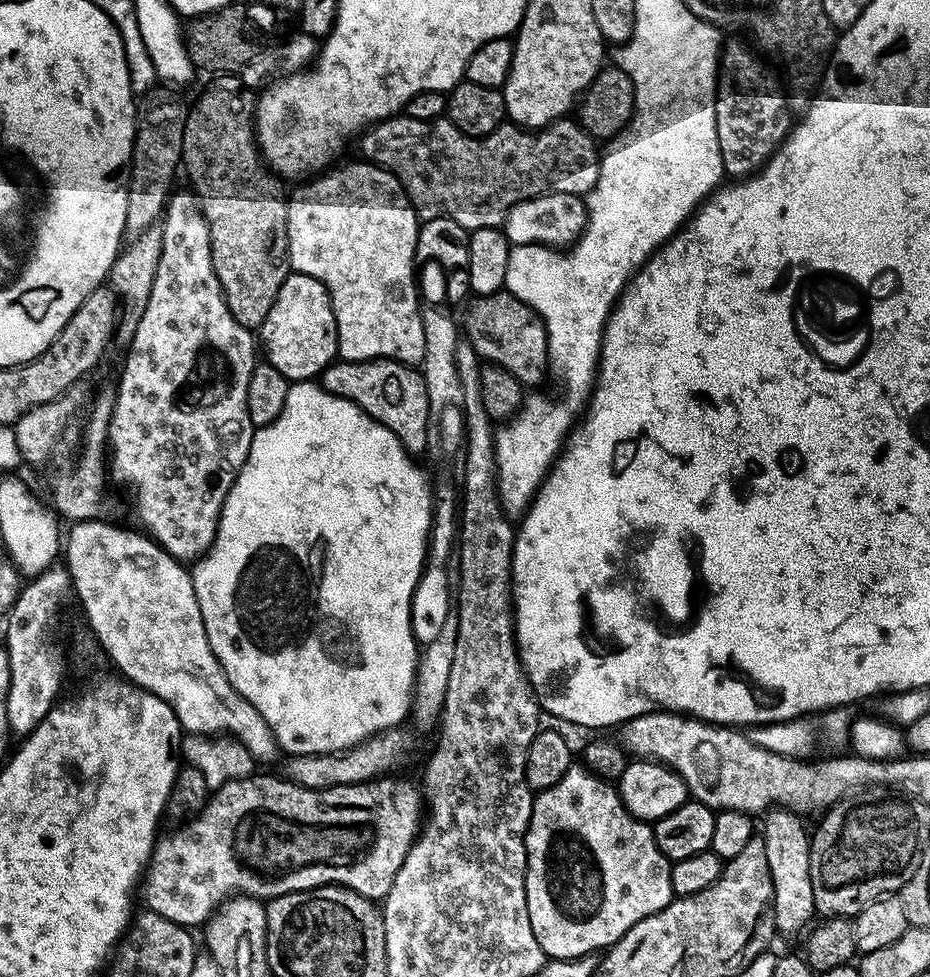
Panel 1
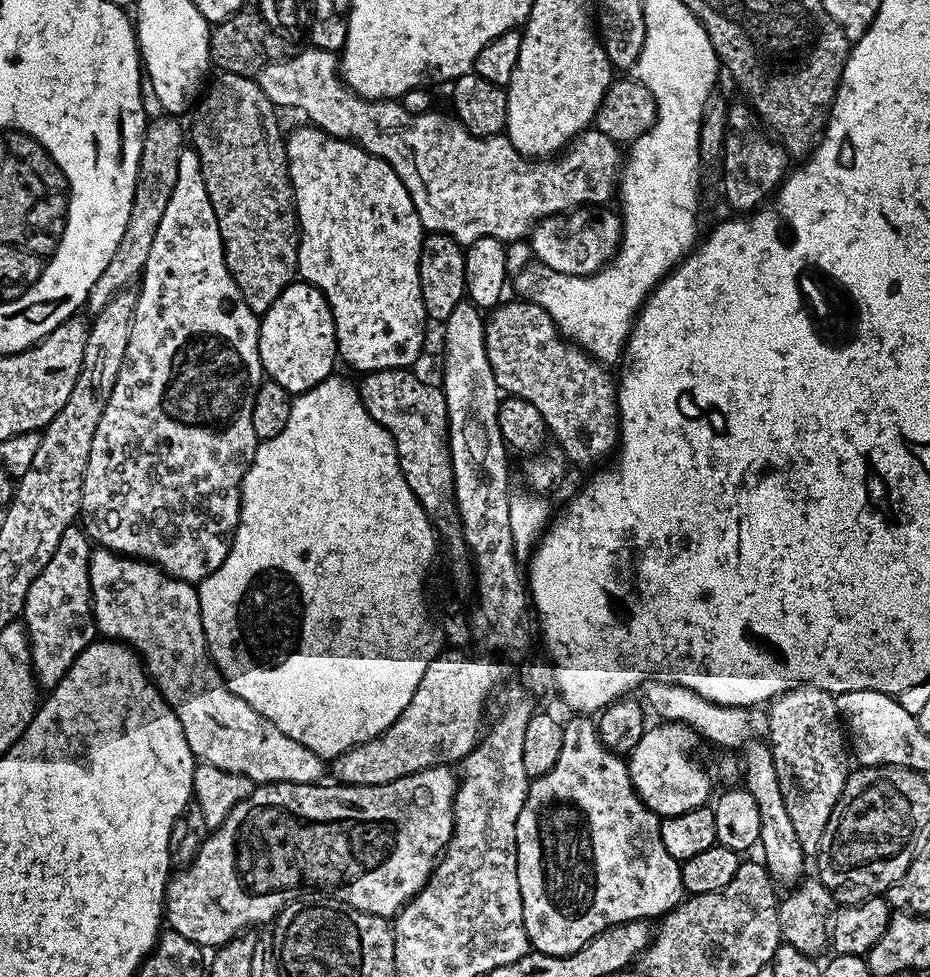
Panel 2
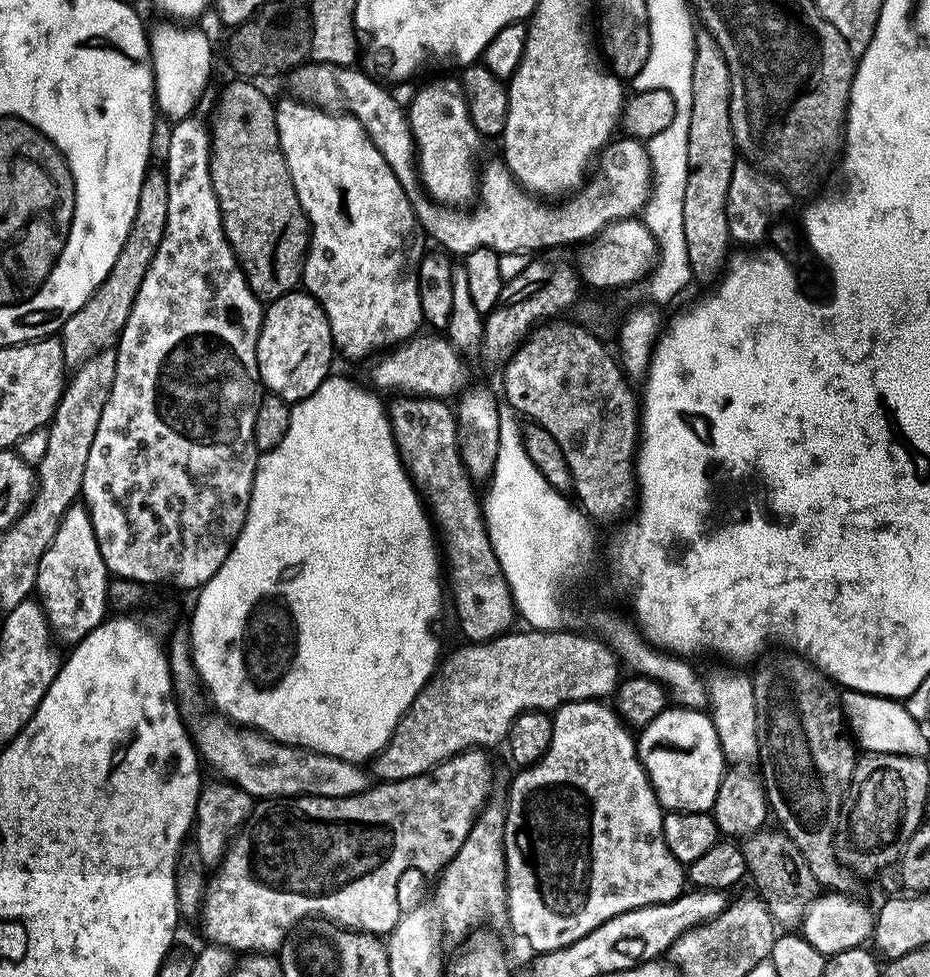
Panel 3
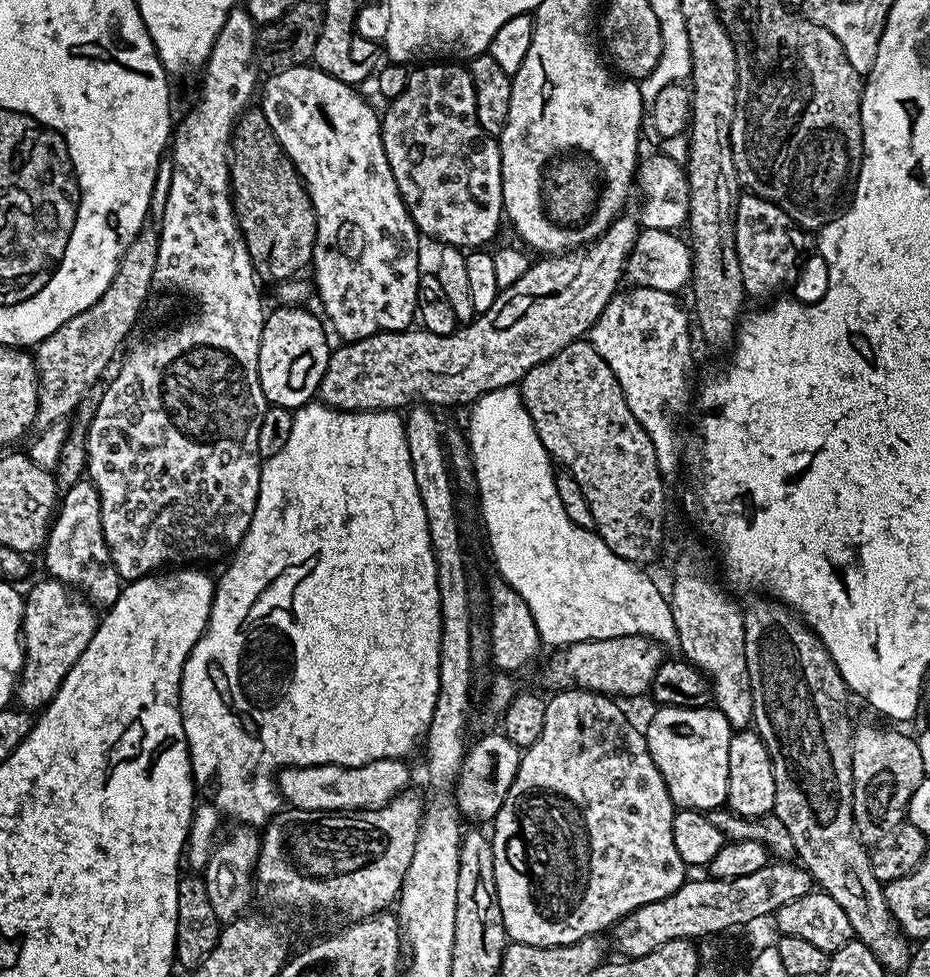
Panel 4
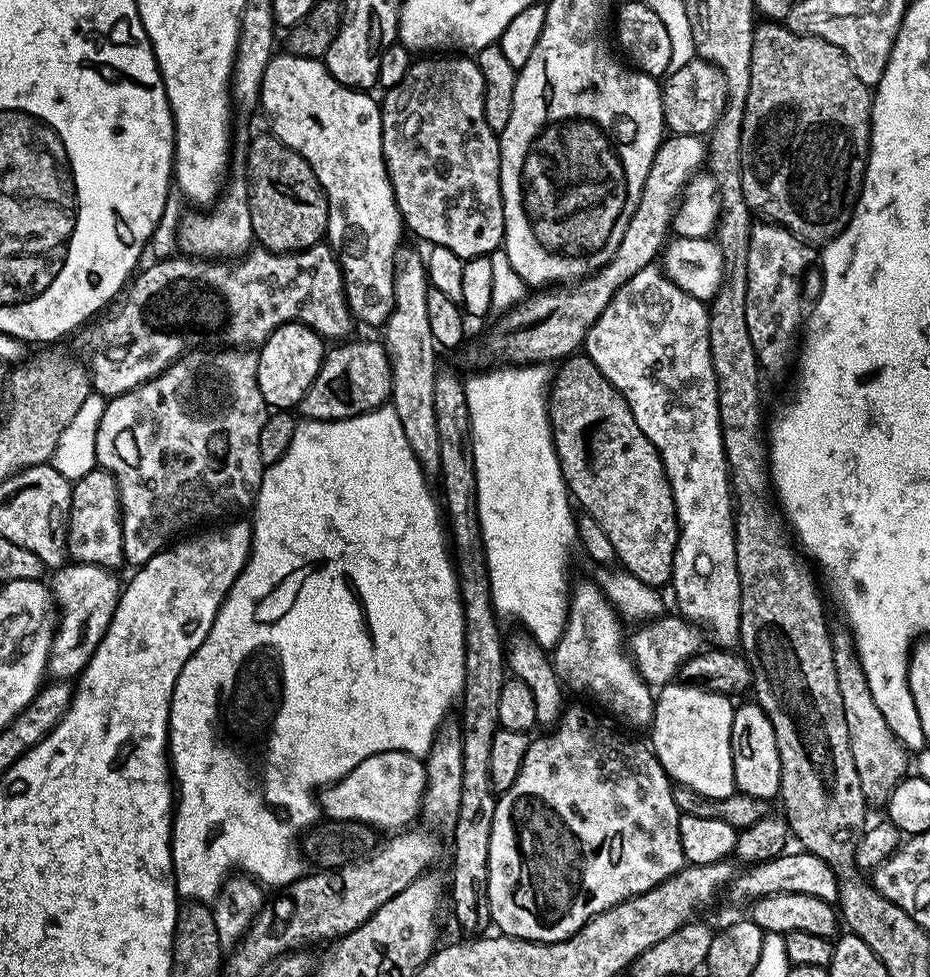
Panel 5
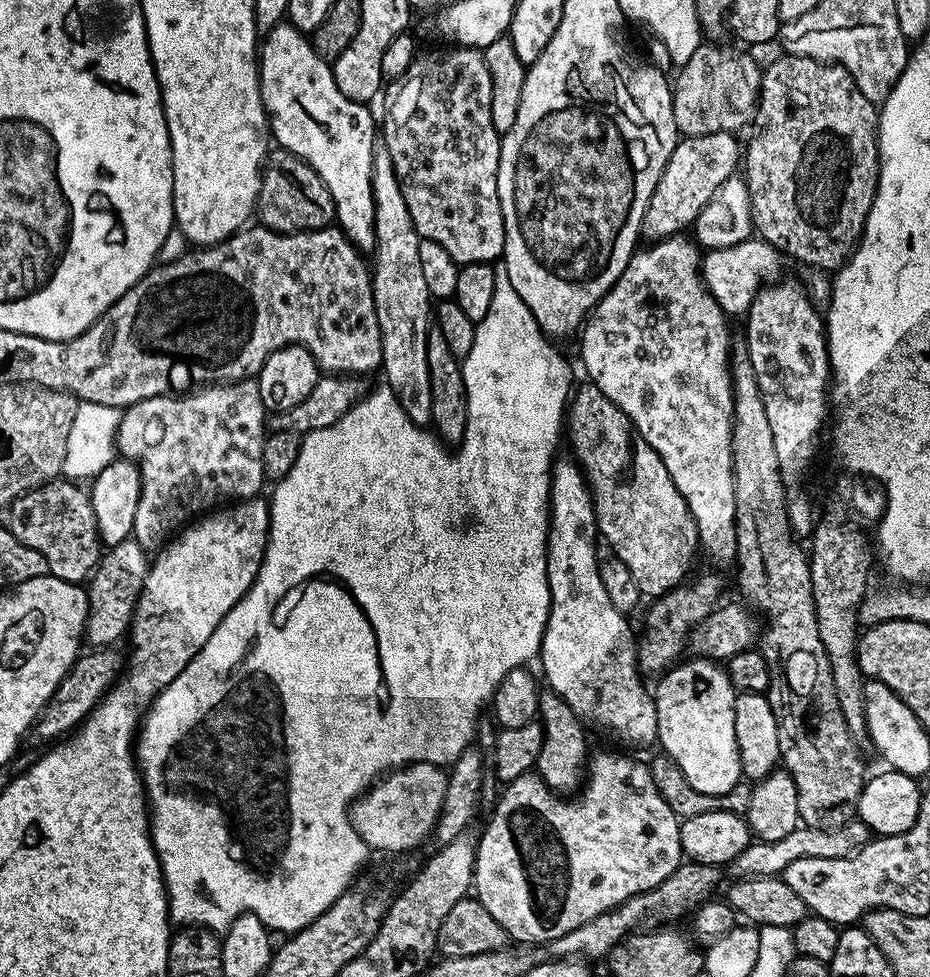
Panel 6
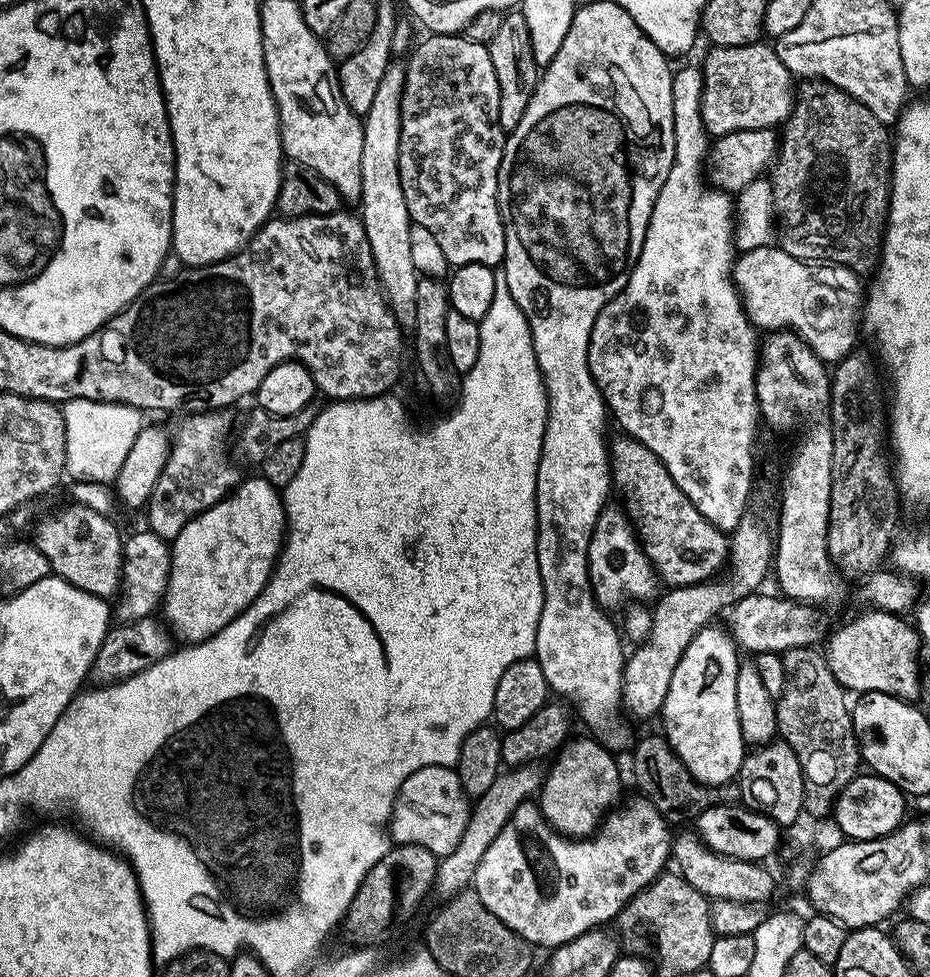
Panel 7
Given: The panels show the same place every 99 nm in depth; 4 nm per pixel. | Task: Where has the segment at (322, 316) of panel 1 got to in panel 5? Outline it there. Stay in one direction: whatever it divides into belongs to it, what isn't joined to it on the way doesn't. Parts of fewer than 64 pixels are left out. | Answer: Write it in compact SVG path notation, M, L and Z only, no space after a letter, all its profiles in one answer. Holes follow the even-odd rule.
M284 324L274 330L270 338L259 345L256 358L258 386L262 390L265 405L276 410L295 409L306 394L310 382L314 382L325 351L325 341L307 324Z

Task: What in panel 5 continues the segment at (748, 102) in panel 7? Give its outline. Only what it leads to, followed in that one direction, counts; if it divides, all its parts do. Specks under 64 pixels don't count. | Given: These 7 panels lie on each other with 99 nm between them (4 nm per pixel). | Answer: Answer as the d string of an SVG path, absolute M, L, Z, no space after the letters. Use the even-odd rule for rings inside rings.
M694 58L682 70L669 71L660 93L664 111L664 127L678 136L707 137L715 128L728 104L728 87L724 76L714 65Z

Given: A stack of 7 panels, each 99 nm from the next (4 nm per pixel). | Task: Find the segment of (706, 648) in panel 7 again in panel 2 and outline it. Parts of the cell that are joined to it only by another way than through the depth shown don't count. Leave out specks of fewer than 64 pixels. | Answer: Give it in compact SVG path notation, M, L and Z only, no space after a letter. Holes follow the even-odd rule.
M660 722L657 725L657 728L649 727L645 731L644 737L638 742L638 746L634 746L626 760L638 798L661 818L705 807L709 803L708 791L712 784L708 781L703 766L695 764L684 749L684 744L694 740L692 729L685 724Z

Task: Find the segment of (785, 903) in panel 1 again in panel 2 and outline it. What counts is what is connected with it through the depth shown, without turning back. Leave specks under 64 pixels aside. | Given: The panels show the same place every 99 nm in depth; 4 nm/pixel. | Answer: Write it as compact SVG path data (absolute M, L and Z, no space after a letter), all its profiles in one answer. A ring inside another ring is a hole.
M753 738L743 745L742 751L744 751L742 764L746 769L742 780L748 791L754 794L754 802L758 802L758 814L762 814L759 843L759 847L764 848L762 863L777 885L795 885L805 875L803 872L806 854L798 842L798 834L794 834L794 825L790 822L790 814L786 814L786 802L782 802L782 790L778 790L778 774L774 770L771 749L767 743Z

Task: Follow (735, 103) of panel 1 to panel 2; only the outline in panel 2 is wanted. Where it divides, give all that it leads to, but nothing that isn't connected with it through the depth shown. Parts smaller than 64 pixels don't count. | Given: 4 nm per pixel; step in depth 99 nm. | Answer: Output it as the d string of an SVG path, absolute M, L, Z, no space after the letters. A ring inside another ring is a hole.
M747 103L728 104L728 133L724 135L724 196L736 214L751 214L773 195L785 178L790 154L762 127Z

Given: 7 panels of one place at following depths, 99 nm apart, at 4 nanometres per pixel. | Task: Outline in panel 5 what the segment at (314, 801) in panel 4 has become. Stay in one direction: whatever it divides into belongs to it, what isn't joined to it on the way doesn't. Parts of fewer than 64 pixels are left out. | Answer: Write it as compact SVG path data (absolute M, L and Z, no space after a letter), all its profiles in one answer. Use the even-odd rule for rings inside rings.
M383 752L358 762L350 774L325 787L319 793L318 803L323 815L329 816L327 819L332 822L367 824L373 830L404 830L415 821L412 820L415 816L421 815L425 790L426 770L421 757L405 752Z

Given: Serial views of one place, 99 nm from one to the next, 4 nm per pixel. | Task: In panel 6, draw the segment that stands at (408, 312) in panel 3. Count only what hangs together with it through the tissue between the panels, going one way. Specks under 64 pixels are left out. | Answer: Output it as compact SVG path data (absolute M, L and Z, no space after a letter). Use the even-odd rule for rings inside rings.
M281 22L275 24L270 31L263 33L262 43L258 48L258 71L260 73L260 97L264 103L264 113L268 116L268 127L270 136L273 141L276 140L281 149L286 152L293 152L300 160L305 160L308 165L318 174L318 178L322 178L322 182L326 182L326 190L330 190L330 198L334 198L334 206L336 207L335 223L340 231L345 232L348 241L359 248L361 253L368 254L376 247L376 211L374 210L374 194L372 193L372 159L378 147L378 120L372 117L372 108L366 104L359 104L350 98L346 98L346 94L342 94L342 90L338 90L338 82L334 82L334 74L332 73L331 63L322 58L318 58L318 54L312 48L311 39L305 33L299 32L293 24Z

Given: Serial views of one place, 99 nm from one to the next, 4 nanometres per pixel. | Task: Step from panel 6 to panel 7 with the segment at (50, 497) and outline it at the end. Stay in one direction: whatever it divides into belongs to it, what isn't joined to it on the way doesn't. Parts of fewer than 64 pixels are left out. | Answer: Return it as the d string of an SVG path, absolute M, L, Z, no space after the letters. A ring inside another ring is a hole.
M72 504L57 516L48 516L36 528L34 543L50 562L52 572L92 596L112 598L120 591L124 567L124 540L100 512L84 504Z

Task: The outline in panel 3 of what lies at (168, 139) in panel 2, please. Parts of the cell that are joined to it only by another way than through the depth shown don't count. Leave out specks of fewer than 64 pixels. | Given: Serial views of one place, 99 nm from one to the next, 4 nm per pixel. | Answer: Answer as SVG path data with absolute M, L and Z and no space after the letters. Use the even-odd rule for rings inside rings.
M149 170L144 176L142 190L138 190L138 210L122 246L122 254L118 254L114 266L110 266L110 274L106 274L92 297L64 323L58 333L64 347L65 365L78 366L92 356L111 349L119 340L126 318L130 318L134 300L138 298L138 288L146 278L146 270L150 270L150 262L154 262L154 254L158 254L158 246L166 230L166 206L170 206L167 175L163 171Z

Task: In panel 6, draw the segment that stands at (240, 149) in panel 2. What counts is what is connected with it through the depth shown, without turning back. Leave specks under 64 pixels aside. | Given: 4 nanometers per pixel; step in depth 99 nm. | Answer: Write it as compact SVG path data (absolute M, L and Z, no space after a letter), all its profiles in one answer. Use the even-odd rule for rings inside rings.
M276 150L267 157L262 172L260 192L256 195L256 212L259 223L275 232L309 232L329 227L335 221L336 207L326 182L305 160L300 160L293 152Z

